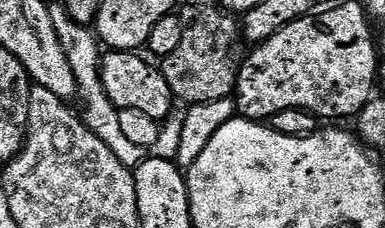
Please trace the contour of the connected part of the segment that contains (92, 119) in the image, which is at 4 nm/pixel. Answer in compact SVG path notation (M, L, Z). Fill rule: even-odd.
M73 25L68 36L67 54L69 62L72 64L73 74L77 78L79 95L81 101L84 100L84 112L82 111L82 119L100 140L104 140L112 150L118 160L131 170L137 169L142 161L145 161L145 147L136 145L132 140L128 139L123 129L121 129L119 111L112 104L110 97L107 95L106 89L102 84L101 59L102 51L98 46L100 44L97 35L87 27Z

